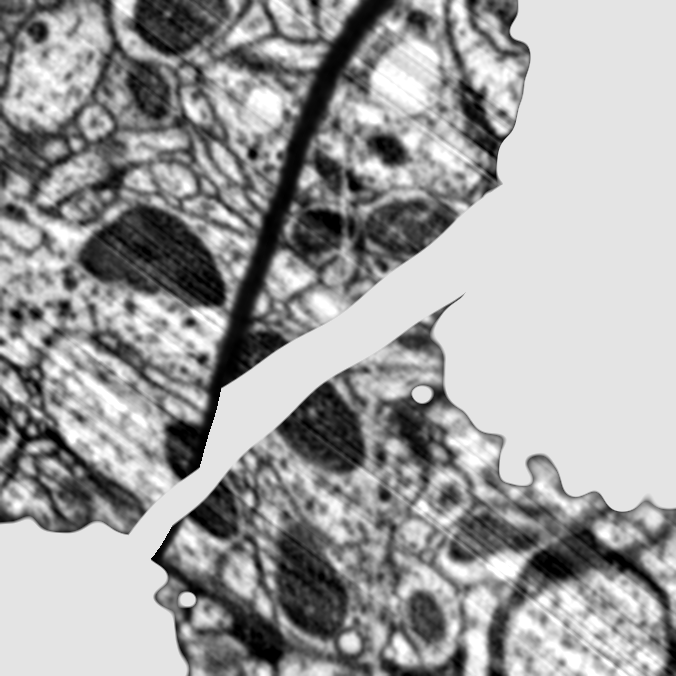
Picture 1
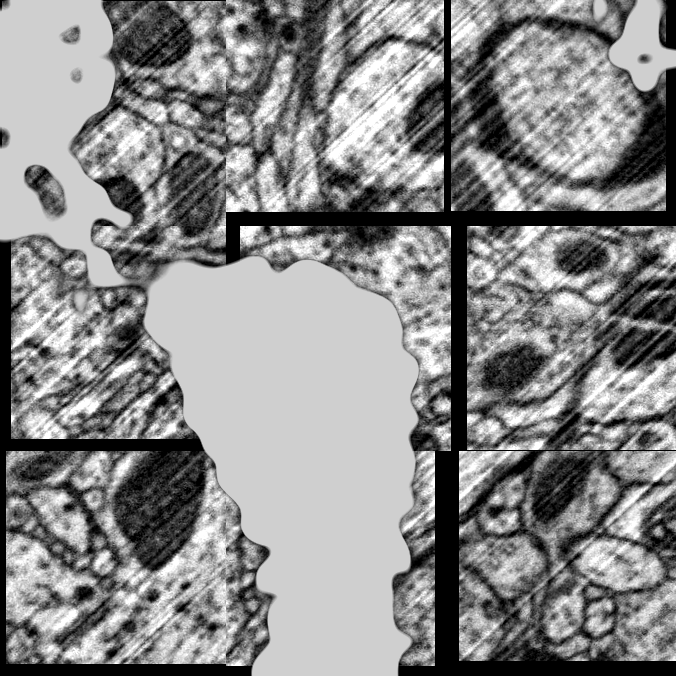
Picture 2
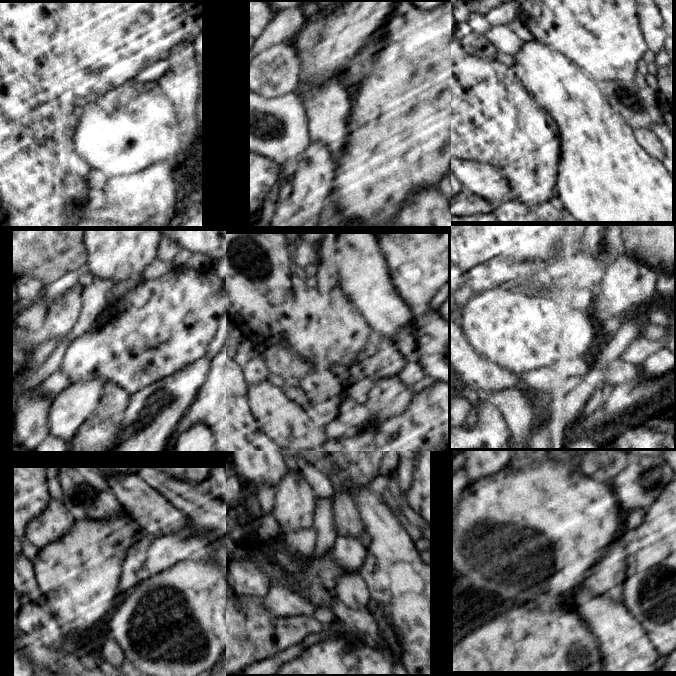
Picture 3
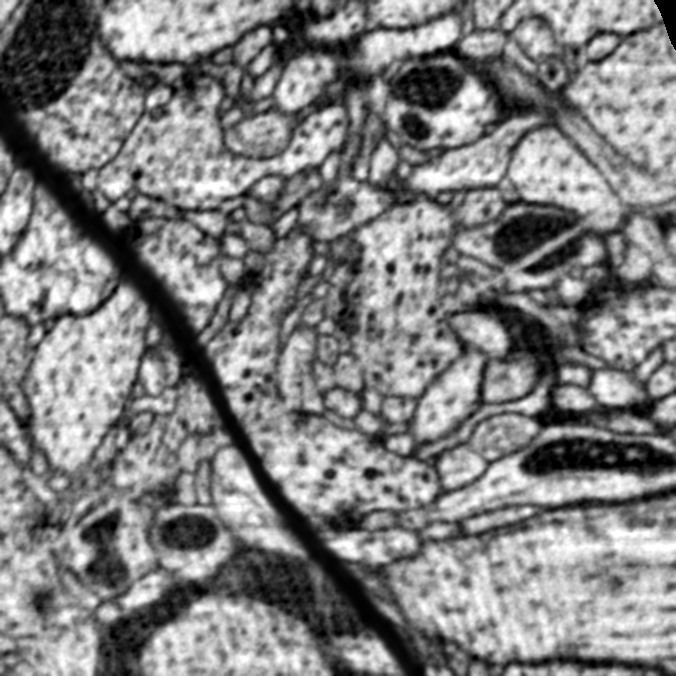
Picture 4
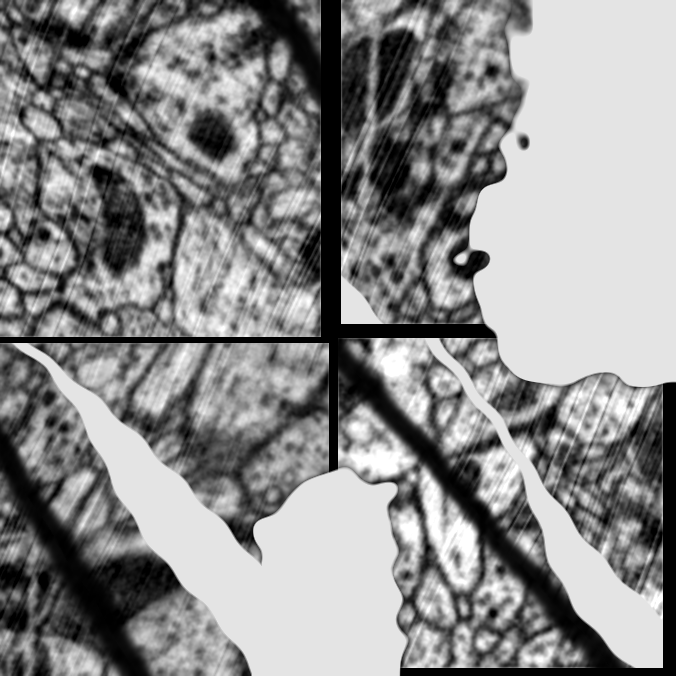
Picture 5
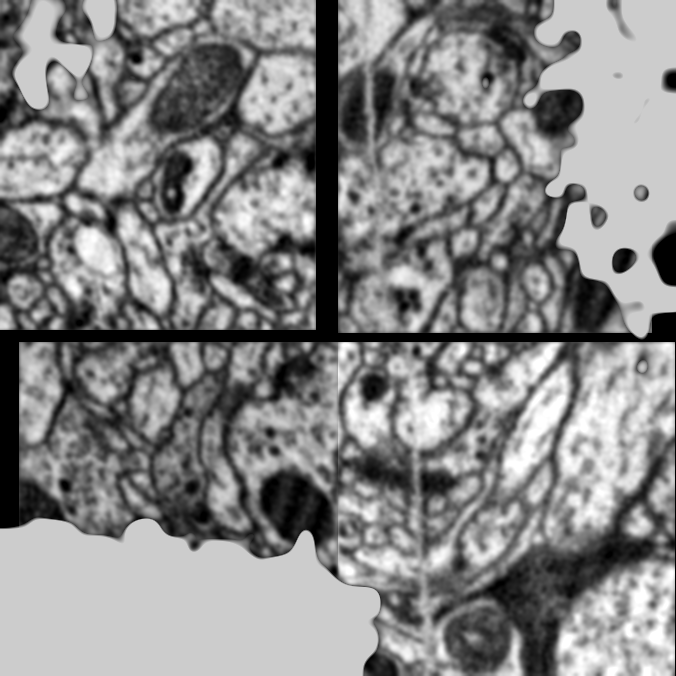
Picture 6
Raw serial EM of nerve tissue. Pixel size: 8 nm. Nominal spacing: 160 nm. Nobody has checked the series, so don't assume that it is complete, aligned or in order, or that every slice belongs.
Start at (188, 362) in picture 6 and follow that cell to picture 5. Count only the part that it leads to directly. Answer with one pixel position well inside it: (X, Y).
(433, 602)

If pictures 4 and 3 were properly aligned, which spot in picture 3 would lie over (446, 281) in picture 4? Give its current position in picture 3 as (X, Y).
(303, 267)

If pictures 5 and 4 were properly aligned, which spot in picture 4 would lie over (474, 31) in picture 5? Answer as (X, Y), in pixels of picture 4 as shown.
(633, 299)

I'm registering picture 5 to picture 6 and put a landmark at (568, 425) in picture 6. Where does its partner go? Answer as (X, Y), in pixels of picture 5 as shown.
(180, 412)

